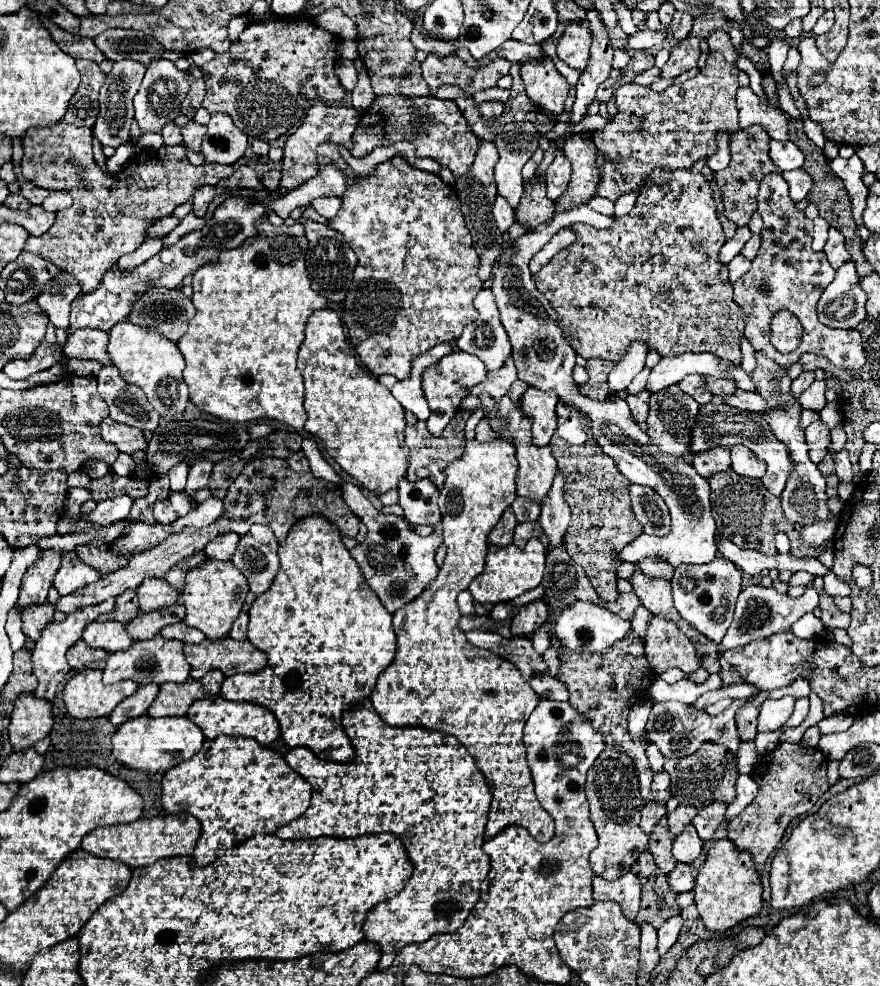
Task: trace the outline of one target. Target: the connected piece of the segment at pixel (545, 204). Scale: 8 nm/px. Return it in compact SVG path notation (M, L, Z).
M533 178L525 184L525 194L515 210L517 222L527 226L527 230L535 230L541 224L549 224L555 210L553 202L545 196L543 178Z

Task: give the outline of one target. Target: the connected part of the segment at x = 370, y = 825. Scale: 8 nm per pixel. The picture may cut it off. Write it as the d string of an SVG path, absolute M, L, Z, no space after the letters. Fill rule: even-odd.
M363 700L361 704L343 712L343 728L351 738L357 756L351 764L337 766L337 774L327 772L327 778L313 774L313 762L305 762L303 746L287 752L287 764L313 786L313 798L303 816L281 826L275 834L283 840L293 840L319 836L355 838L363 834L391 832L403 842L413 864L413 874L395 898L379 902L367 912L363 922L365 940L379 946L381 960L377 966L385 970L391 966L395 954L405 944L425 942L433 934L441 932L455 932L465 922L471 908L477 904L479 886L489 872L489 856L481 850L481 844L491 804L491 792L485 776L475 766L475 760L455 736L423 728L393 728L377 716L369 700Z

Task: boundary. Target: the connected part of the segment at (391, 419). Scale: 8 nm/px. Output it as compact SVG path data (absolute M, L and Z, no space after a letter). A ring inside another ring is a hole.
M331 308L319 310L307 320L305 340L299 350L297 368L305 378L305 412L307 412L305 430L317 436L323 442L325 452L363 488L375 494L385 494L389 490L395 490L399 480L405 478L409 464L403 442L403 430L407 426L403 416L403 406L393 398L393 394L385 386L377 382L377 378L369 376L367 370L363 370L357 364L335 310Z

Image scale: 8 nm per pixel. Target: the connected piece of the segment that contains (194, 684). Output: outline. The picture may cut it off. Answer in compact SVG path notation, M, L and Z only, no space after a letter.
M211 670L203 678L189 678L183 684L163 684L159 696L149 706L147 714L151 718L159 716L185 716L189 706L199 698L213 698L219 694L223 684L223 672Z

